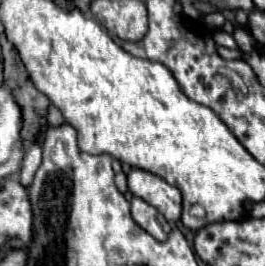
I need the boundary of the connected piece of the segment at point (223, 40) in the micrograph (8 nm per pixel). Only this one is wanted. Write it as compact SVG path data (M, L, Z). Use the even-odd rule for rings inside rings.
M215 30L213 32L213 40L219 44L219 46L225 46L225 48L231 48L231 50L239 50L239 46L237 46L237 42L235 42L235 38L231 36L231 34L227 34L227 32L221 32L221 30Z

